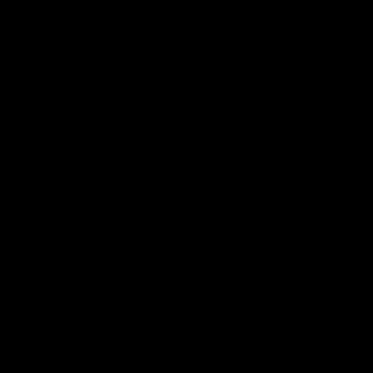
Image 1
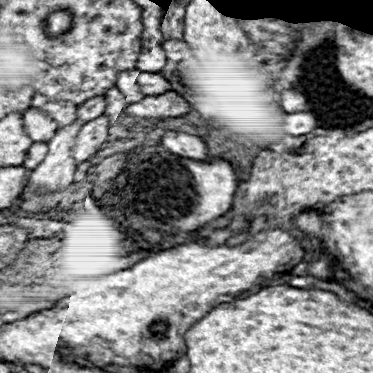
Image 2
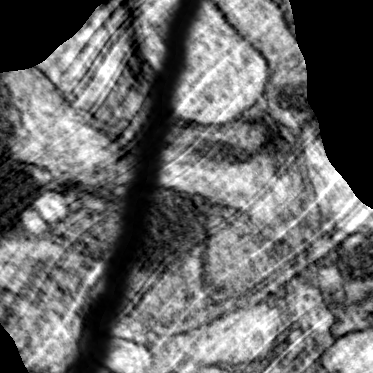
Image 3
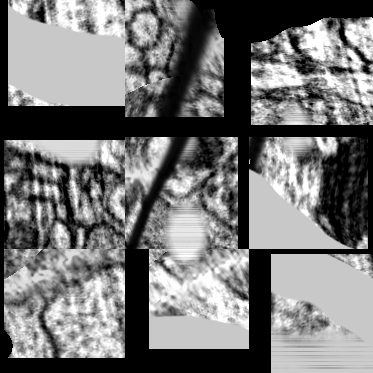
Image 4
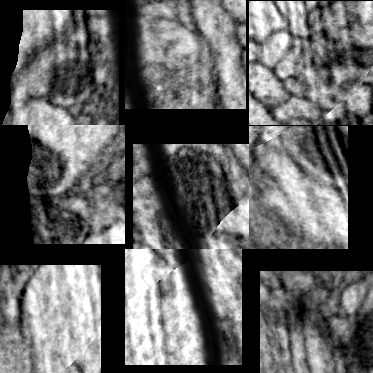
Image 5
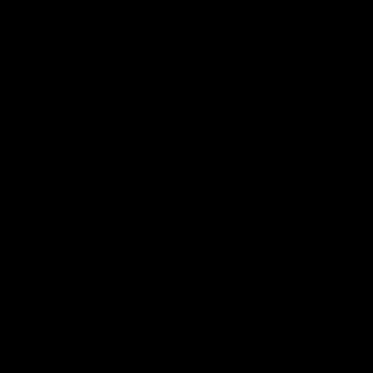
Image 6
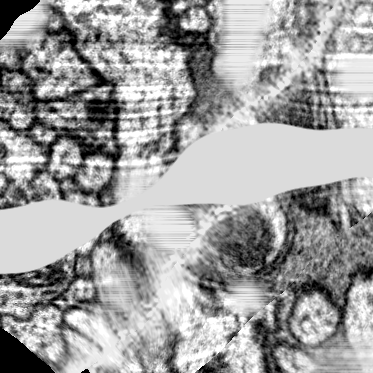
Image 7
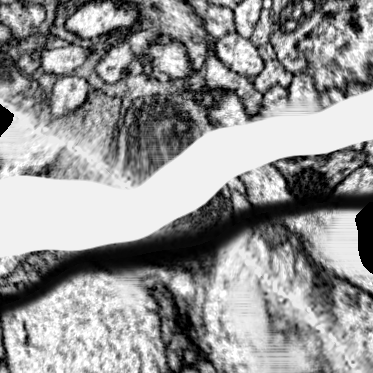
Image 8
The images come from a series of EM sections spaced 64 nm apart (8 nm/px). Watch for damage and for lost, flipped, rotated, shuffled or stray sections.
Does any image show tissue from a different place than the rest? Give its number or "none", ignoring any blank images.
none

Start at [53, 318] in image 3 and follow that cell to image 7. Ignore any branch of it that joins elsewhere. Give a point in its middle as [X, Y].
[57, 71]

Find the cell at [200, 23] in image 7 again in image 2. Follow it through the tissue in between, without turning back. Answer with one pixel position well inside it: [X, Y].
[300, 121]

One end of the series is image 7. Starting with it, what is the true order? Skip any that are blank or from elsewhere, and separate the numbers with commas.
7, 8, 5, 3, 4, 2

